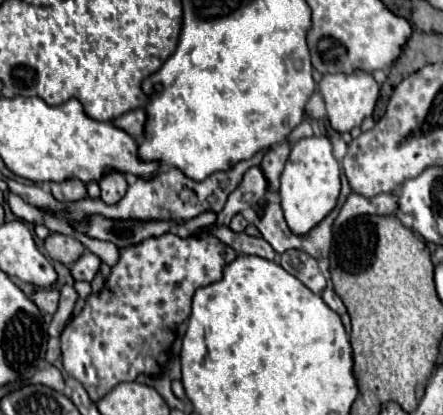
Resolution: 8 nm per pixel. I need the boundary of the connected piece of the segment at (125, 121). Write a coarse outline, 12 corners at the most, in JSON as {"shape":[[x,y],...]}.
{"shape":[[135,109],[113,119],[113,125],[129,133],[143,139],[147,121],[143,109]]}

